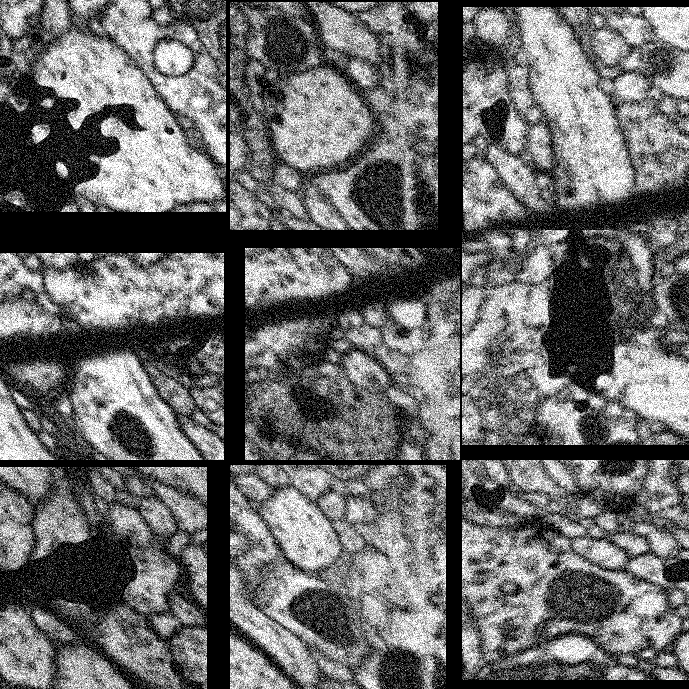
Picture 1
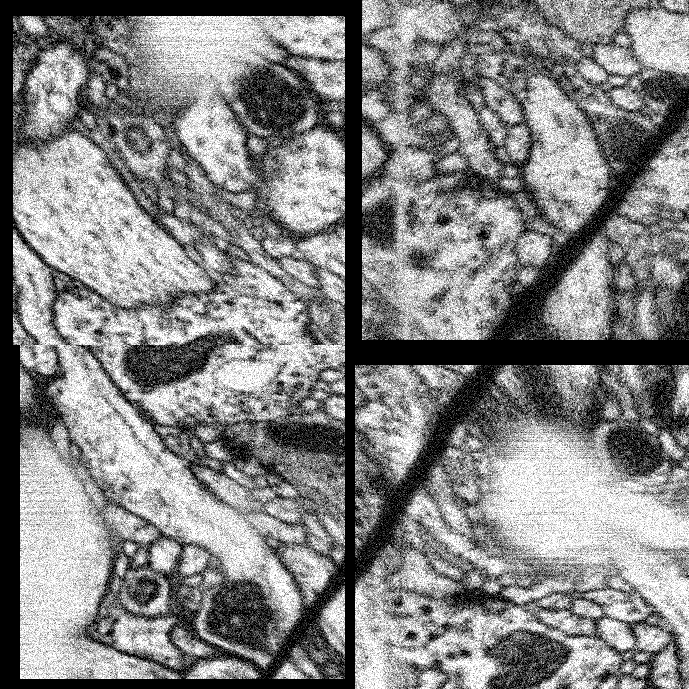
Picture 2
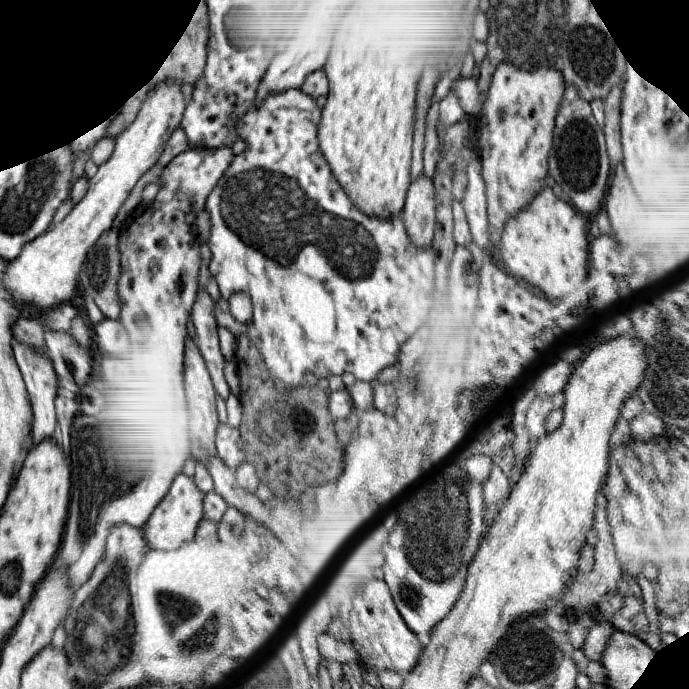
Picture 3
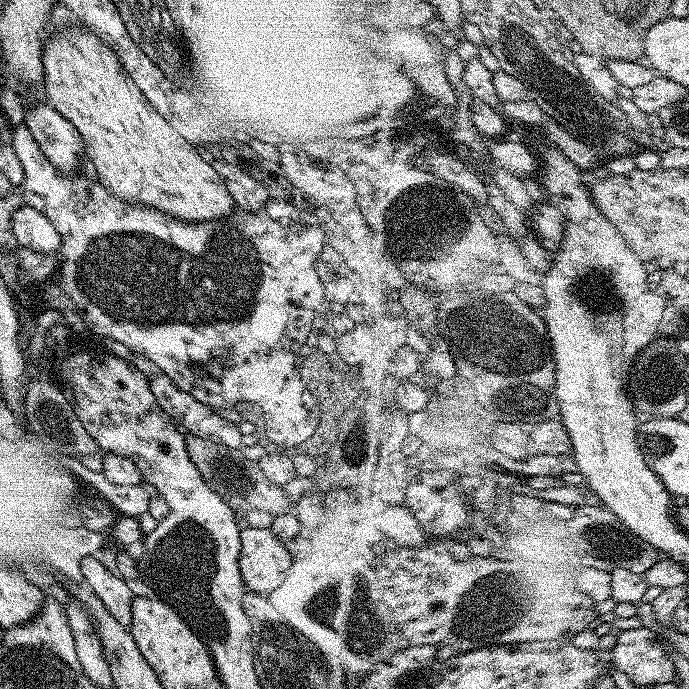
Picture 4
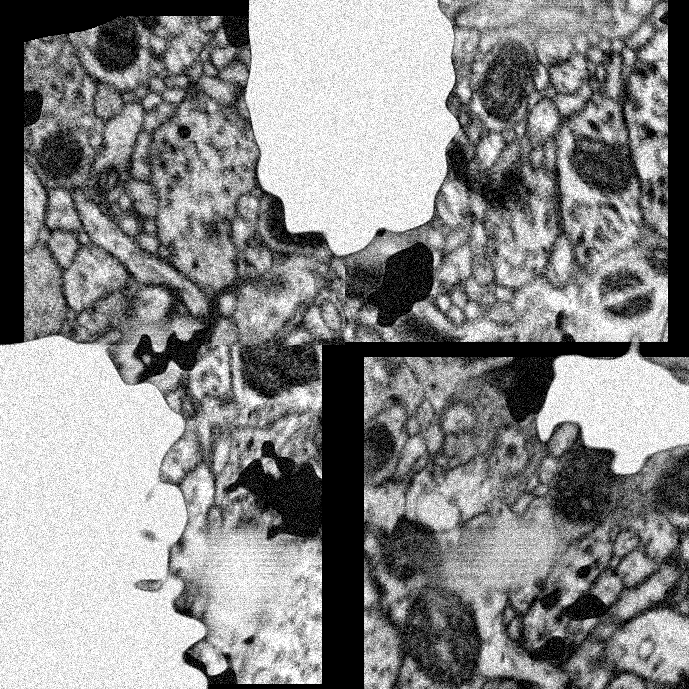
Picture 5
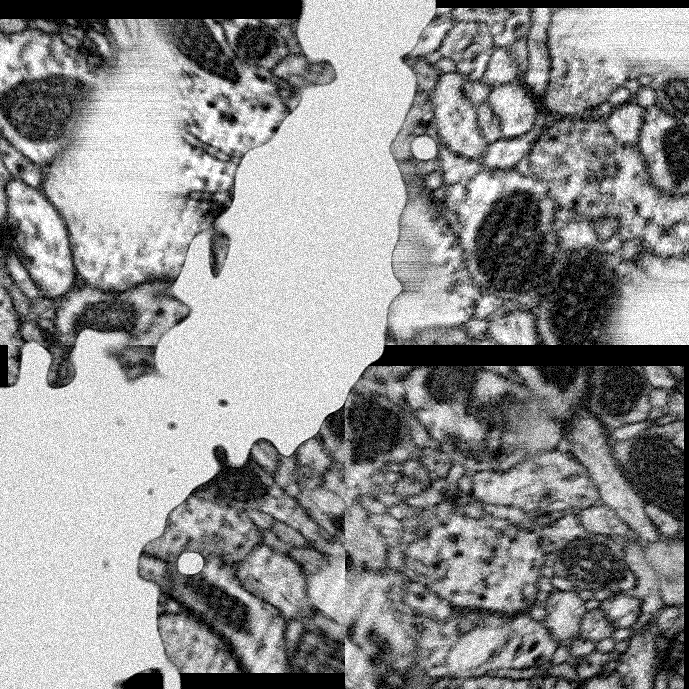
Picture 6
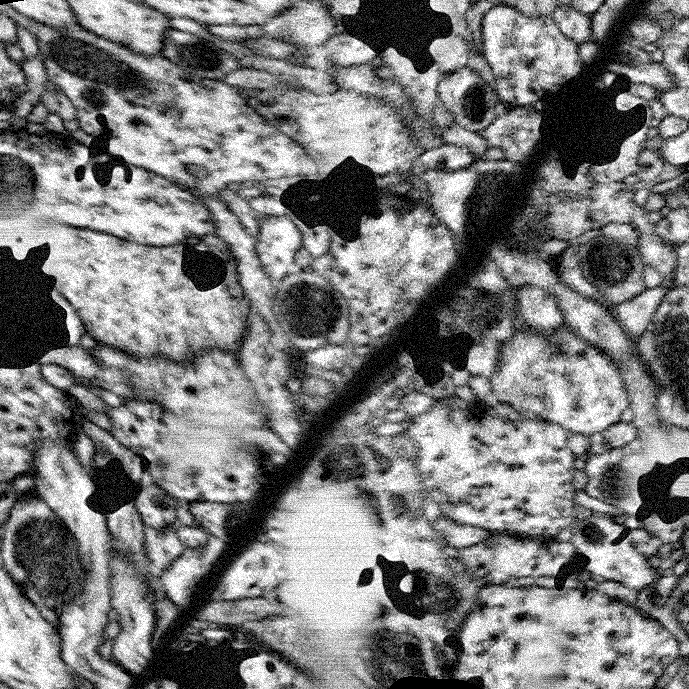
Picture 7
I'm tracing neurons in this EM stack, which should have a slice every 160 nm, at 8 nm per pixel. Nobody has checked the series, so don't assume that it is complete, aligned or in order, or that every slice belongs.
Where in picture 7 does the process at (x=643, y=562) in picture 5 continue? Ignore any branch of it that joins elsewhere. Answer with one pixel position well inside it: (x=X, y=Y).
(x=164, y=546)

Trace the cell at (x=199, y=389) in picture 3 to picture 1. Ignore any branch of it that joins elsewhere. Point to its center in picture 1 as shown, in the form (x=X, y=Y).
(x=214, y=450)

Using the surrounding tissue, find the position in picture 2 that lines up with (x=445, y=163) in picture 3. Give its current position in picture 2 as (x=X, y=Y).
(x=219, y=235)

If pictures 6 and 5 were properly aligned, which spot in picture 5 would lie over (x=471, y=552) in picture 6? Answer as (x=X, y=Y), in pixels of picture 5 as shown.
(x=510, y=217)

